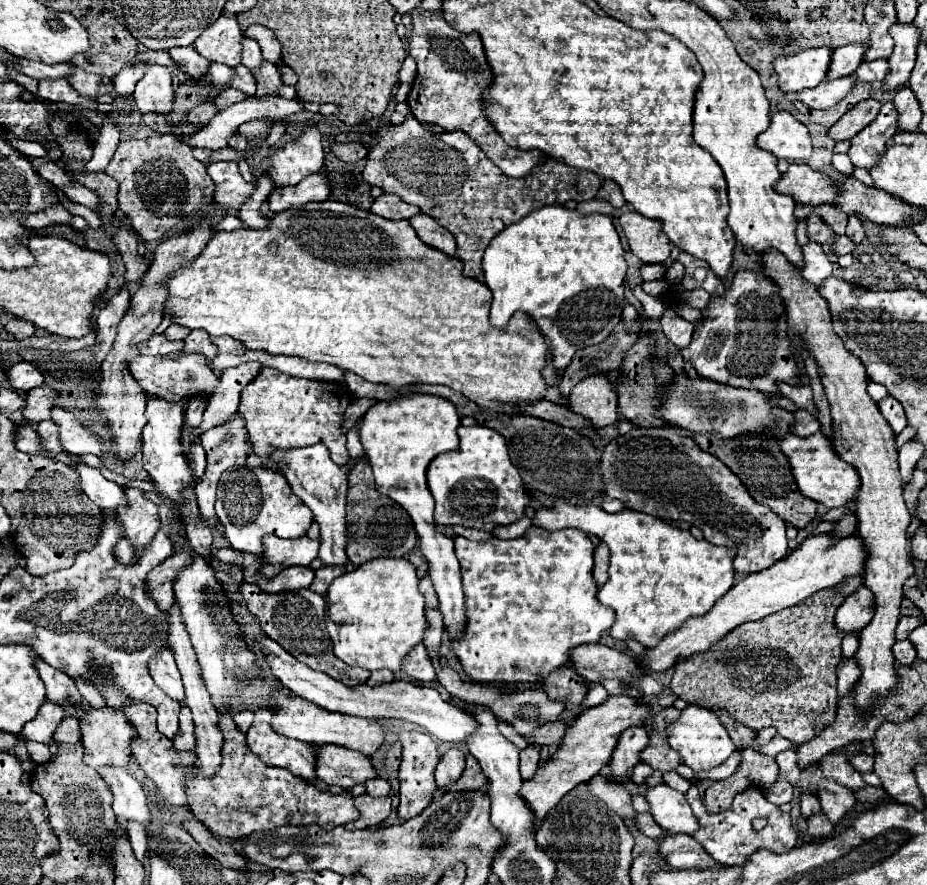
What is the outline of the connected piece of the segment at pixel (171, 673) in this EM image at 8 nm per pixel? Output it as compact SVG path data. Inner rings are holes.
M165 647L155 659L149 661L149 673L153 677L153 681L173 699L183 701L185 699L185 691L183 691L183 683L179 677L179 669L175 665L173 653L169 651L169 647Z

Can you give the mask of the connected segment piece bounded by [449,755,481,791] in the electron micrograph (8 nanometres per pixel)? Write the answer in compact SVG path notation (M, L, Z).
M467 755L465 757L467 765L465 765L465 771L461 775L461 779L457 783L453 783L449 787L449 791L455 791L455 789L479 789L481 787L481 769L479 769L479 763Z

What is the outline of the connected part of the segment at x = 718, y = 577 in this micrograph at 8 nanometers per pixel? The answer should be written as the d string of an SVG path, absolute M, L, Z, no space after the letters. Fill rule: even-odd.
M557 501L551 509L539 509L533 523L547 531L575 527L607 543L611 551L609 581L599 589L597 599L617 615L609 629L613 639L625 641L631 637L645 647L655 647L667 631L677 629L687 617L707 613L711 605L733 587L735 549L717 547L705 539L699 541L689 531L681 531L645 513L623 509L611 515L597 505L579 507Z

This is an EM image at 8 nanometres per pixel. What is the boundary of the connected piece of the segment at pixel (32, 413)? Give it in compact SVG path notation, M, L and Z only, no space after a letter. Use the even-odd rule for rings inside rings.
M39 385L27 391L27 403L23 407L23 417L31 425L39 425L41 421L51 417L51 407L57 401L57 393L51 387Z

